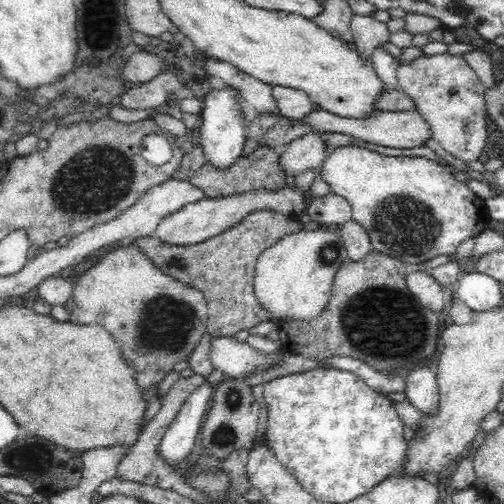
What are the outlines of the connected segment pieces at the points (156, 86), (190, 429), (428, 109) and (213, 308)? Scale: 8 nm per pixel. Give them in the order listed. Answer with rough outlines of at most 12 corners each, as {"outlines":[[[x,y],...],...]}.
{"outlines":[[[166,71],[126,90],[119,104],[126,110],[162,107],[186,88]],[[206,380],[184,400],[160,441],[168,464],[190,454],[214,386]],[[460,55],[420,56],[397,71],[452,157],[486,146],[486,90]],[[260,210],[195,245],[133,242],[162,273],[204,293],[207,332],[269,320],[254,294],[264,248],[300,230]]]}

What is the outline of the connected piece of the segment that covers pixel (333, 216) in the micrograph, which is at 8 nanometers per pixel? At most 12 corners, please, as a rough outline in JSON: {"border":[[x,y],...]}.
{"border":[[334,193],[314,199],[307,214],[322,225],[343,226],[351,204]]}

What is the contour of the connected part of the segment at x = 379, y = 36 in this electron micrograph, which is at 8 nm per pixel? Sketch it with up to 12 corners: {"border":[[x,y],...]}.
{"border":[[353,14],[350,29],[359,57],[371,60],[388,41],[387,23]]}

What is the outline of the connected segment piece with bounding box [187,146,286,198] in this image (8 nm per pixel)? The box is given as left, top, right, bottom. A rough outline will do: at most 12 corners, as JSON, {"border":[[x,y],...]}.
{"border":[[258,147],[222,170],[204,163],[187,178],[205,198],[280,190],[273,148]]}

